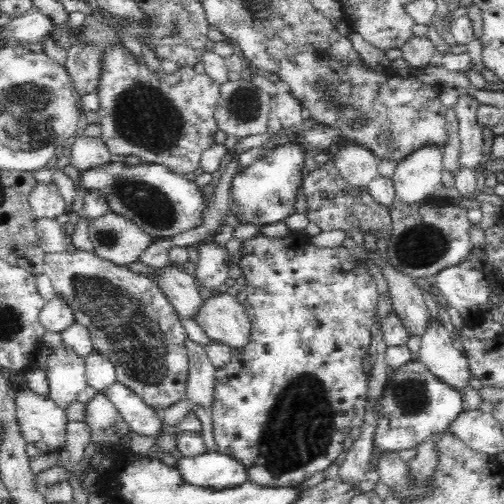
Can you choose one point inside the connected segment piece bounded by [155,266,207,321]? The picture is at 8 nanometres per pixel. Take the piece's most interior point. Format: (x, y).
(178, 282)

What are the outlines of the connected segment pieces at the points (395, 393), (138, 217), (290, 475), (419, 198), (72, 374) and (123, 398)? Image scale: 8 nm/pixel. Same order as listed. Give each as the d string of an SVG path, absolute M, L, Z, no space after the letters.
M419 360L410 361L408 364L395 370L390 380L387 380L384 396L378 406L378 428L374 438L375 452L372 452L370 458L370 467L375 468L377 454L380 451L394 450L396 452L407 448L418 446L432 436L446 433L448 425L455 420L456 416L463 411L462 394L438 380Z
M107 162L96 166L88 167L80 171L80 180L76 184L76 190L84 193L96 193L104 199L108 205L108 211L122 219L128 220L142 232L158 239L176 236L177 234L190 231L203 221L203 211L207 208L208 199L202 195L198 185L172 169L160 166L160 164L126 165L124 162Z
M294 231L287 236L266 236L256 234L252 238L246 237L242 244L242 256L240 256L240 268L242 276L246 280L247 300L244 304L245 311L250 317L252 335L249 346L242 349L232 349L231 359L224 368L216 370L216 386L214 388L214 402L212 402L212 424L214 438L218 450L225 455L235 458L248 473L248 480L260 488L292 488L298 487L309 480L316 472L326 470L338 455L343 452L343 442L350 430L362 424L364 411L367 405L368 375L362 369L362 358L368 354L373 342L372 330L374 316L378 310L378 298L380 295L376 289L376 283L370 276L368 264L364 260L354 258L352 250L346 246L336 248L320 248L312 244L305 234Z
M424 146L398 164L391 177L396 201L418 208L434 196L441 183L443 152L444 148Z
M60 344L51 350L45 367L49 397L58 408L68 408L86 388L85 361Z
M114 382L103 393L120 411L132 432L146 436L146 438L158 438L164 432L165 422L160 415L161 412L148 406L121 382Z

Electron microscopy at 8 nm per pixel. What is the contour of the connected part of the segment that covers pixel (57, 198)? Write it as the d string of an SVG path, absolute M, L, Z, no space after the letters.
M54 180L43 183L37 182L33 190L28 193L28 203L34 212L35 218L56 220L66 212L66 204Z

